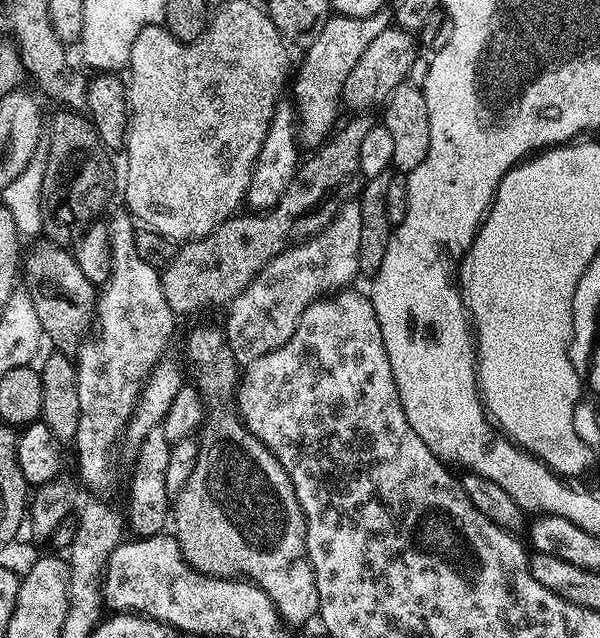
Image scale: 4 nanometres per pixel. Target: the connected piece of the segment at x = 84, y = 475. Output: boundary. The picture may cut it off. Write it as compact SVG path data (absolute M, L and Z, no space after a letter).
M119 207L106 216L108 280L99 289L90 331L81 339L74 360L81 406L74 449L79 479L94 492L108 491L116 480L115 444L125 435L145 381L165 359L164 351L178 323L162 294L160 272L136 253L137 221L127 207Z

